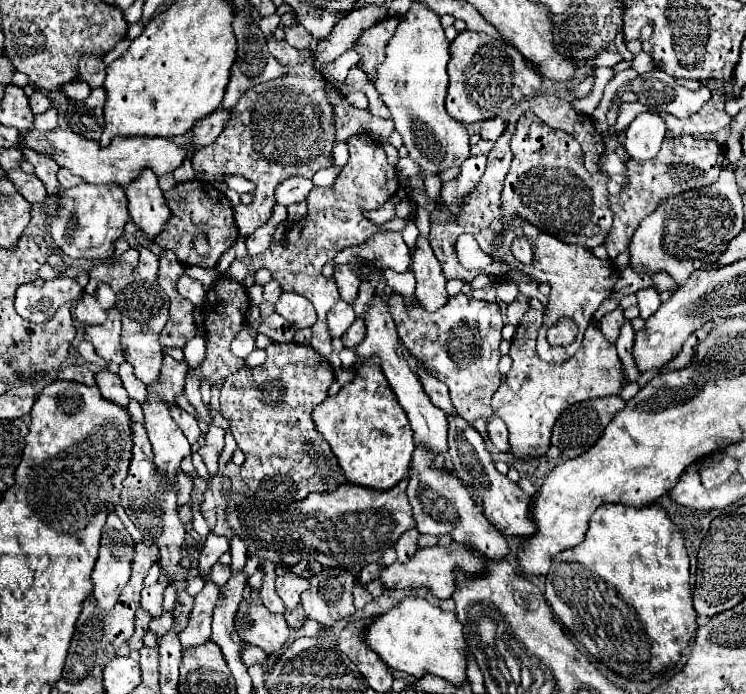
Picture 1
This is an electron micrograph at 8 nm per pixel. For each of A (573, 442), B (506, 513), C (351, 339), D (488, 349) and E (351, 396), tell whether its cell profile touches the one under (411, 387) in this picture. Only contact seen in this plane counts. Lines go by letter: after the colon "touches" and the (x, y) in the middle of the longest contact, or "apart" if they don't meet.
A: apart
B: touches (446, 433)
C: touches (365, 333)
D: touches (394, 323)
E: touches (393, 393)

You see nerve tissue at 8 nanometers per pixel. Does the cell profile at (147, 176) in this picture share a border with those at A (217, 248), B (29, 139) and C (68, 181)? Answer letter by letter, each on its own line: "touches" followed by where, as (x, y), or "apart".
A: touches (164, 224)
B: touches (140, 172)
C: apart

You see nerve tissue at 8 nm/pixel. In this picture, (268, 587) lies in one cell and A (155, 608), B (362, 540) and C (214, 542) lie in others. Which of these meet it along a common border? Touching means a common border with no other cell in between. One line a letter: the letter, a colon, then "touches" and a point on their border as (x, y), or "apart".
A: apart
B: touches (271, 560)
C: apart

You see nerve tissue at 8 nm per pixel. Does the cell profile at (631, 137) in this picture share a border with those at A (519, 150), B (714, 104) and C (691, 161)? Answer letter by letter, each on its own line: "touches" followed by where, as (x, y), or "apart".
A: apart
B: touches (664, 121)
C: touches (649, 158)

